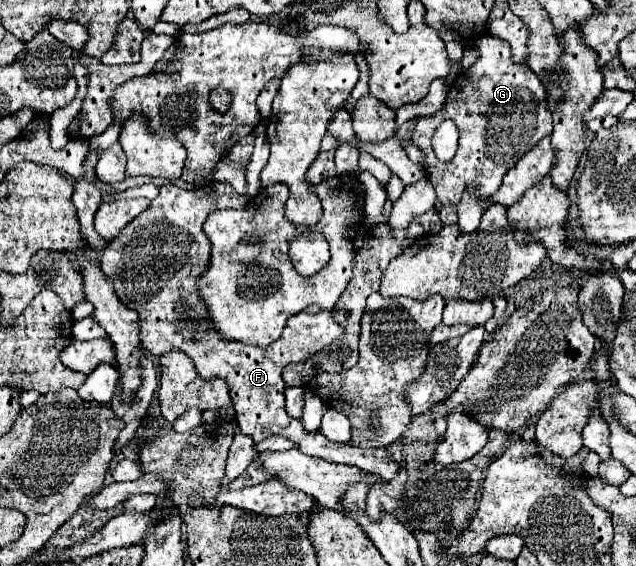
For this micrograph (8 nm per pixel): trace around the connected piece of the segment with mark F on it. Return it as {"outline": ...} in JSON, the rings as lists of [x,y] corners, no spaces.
{"outline":[[[209,181],[195,191],[159,191],[159,195],[151,201],[151,207],[135,217],[119,233],[119,237],[105,247],[107,251],[103,251],[101,257],[101,271],[113,281],[119,301],[139,313],[143,349],[155,357],[173,349],[183,351],[195,363],[197,373],[203,379],[225,379],[241,433],[251,435],[255,443],[269,435],[283,435],[297,443],[305,455],[315,459],[355,465],[357,469],[375,473],[385,481],[395,479],[399,463],[387,449],[359,449],[349,443],[333,443],[319,431],[305,431],[301,419],[293,419],[285,413],[285,383],[281,379],[281,371],[289,363],[307,361],[311,355],[343,335],[343,327],[335,323],[331,311],[315,305],[299,311],[287,321],[283,335],[267,347],[229,341],[215,331],[197,291],[197,279],[209,267],[209,239],[203,233],[203,223],[211,211],[245,207],[247,201],[249,199],[239,195],[229,183],[219,181]]]}

